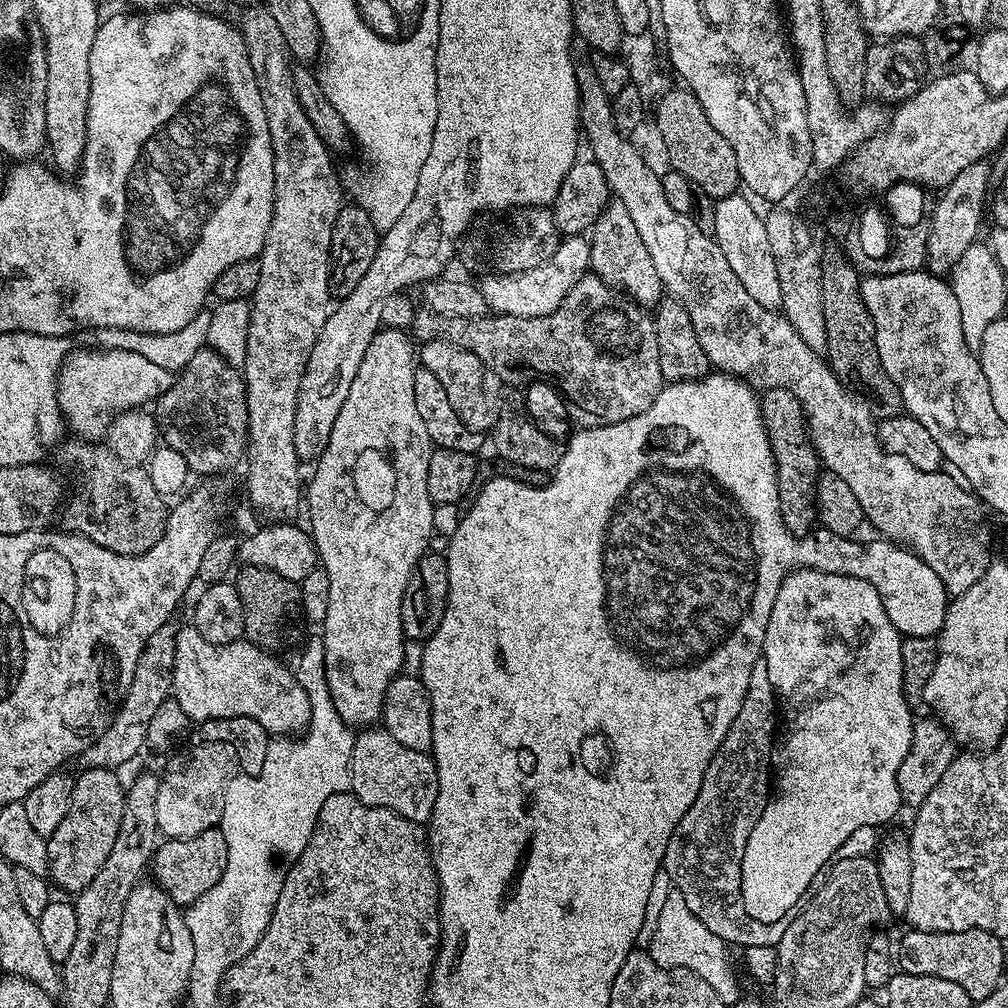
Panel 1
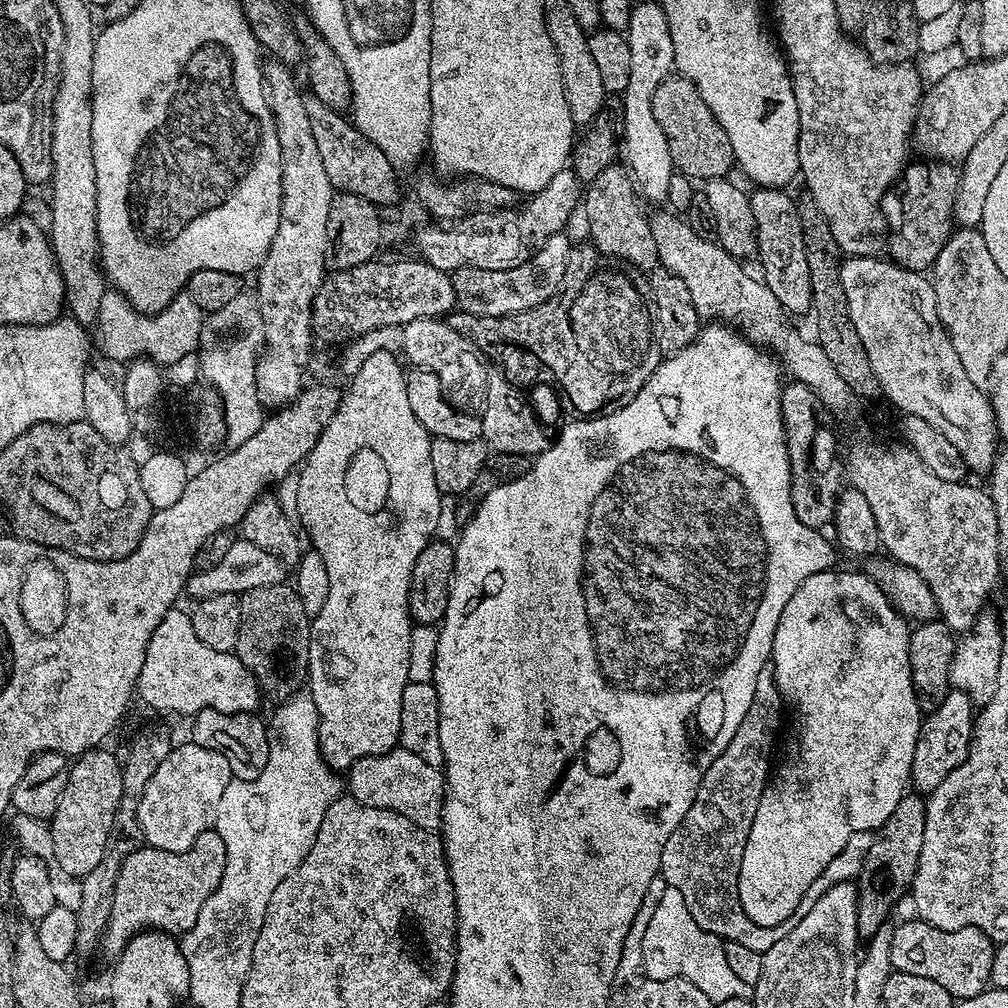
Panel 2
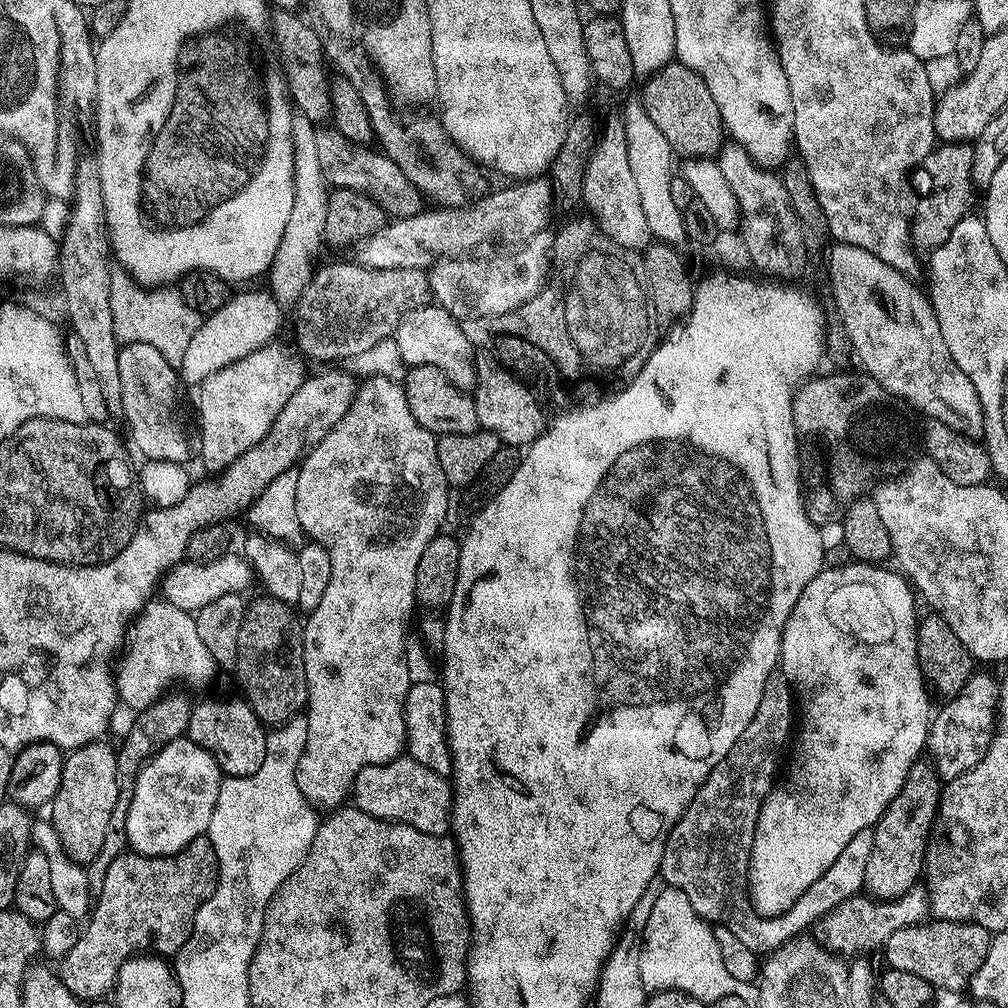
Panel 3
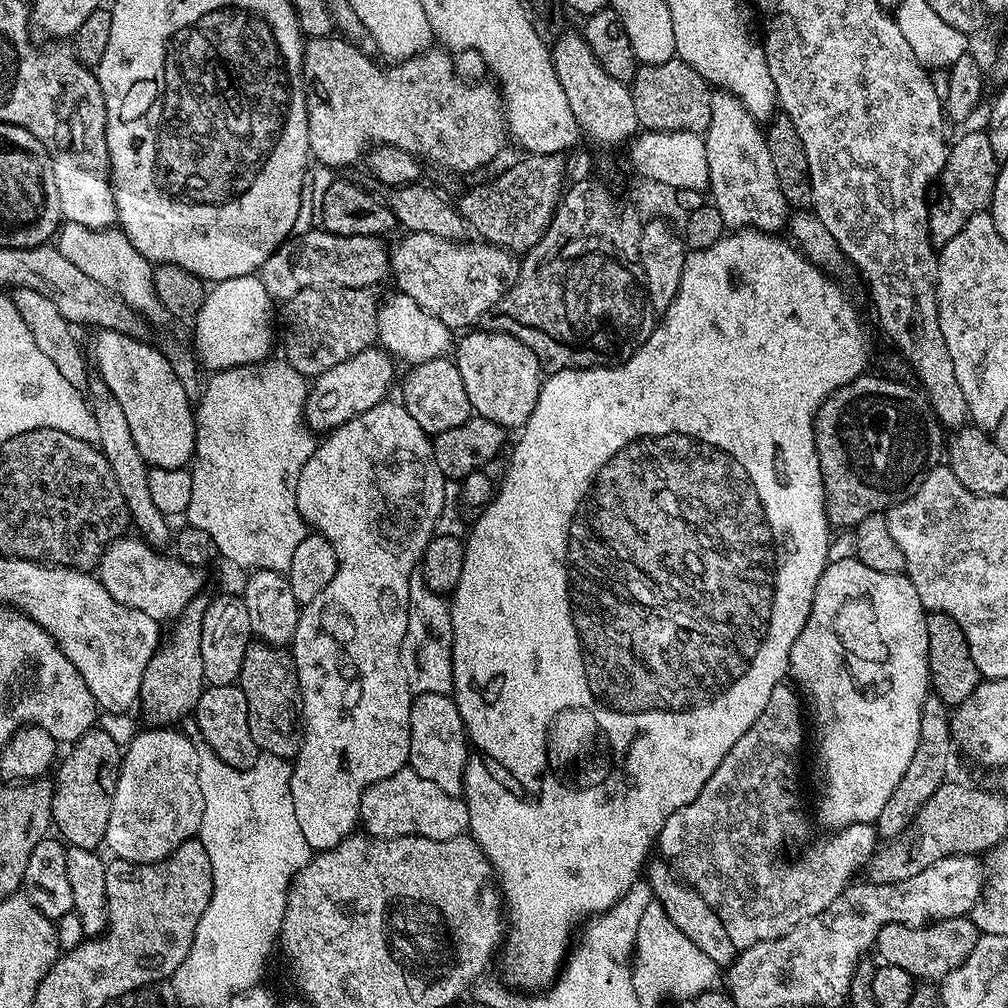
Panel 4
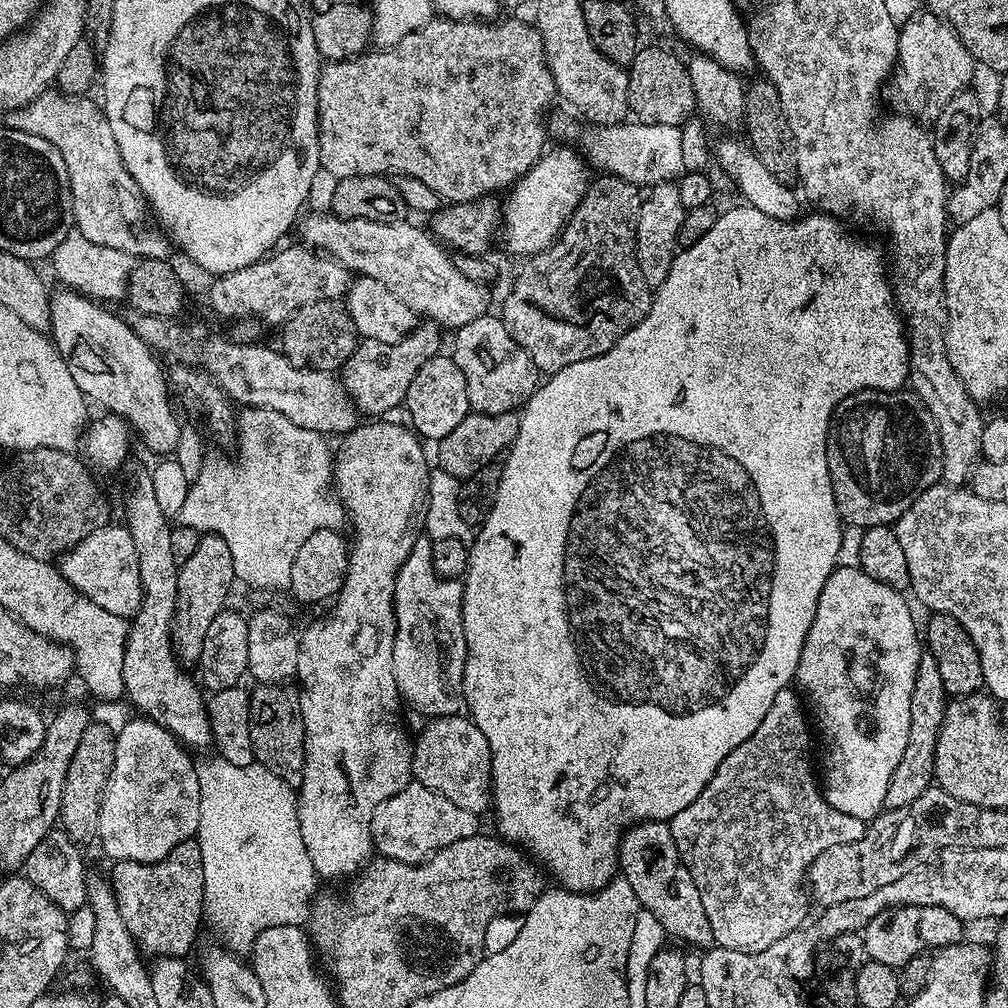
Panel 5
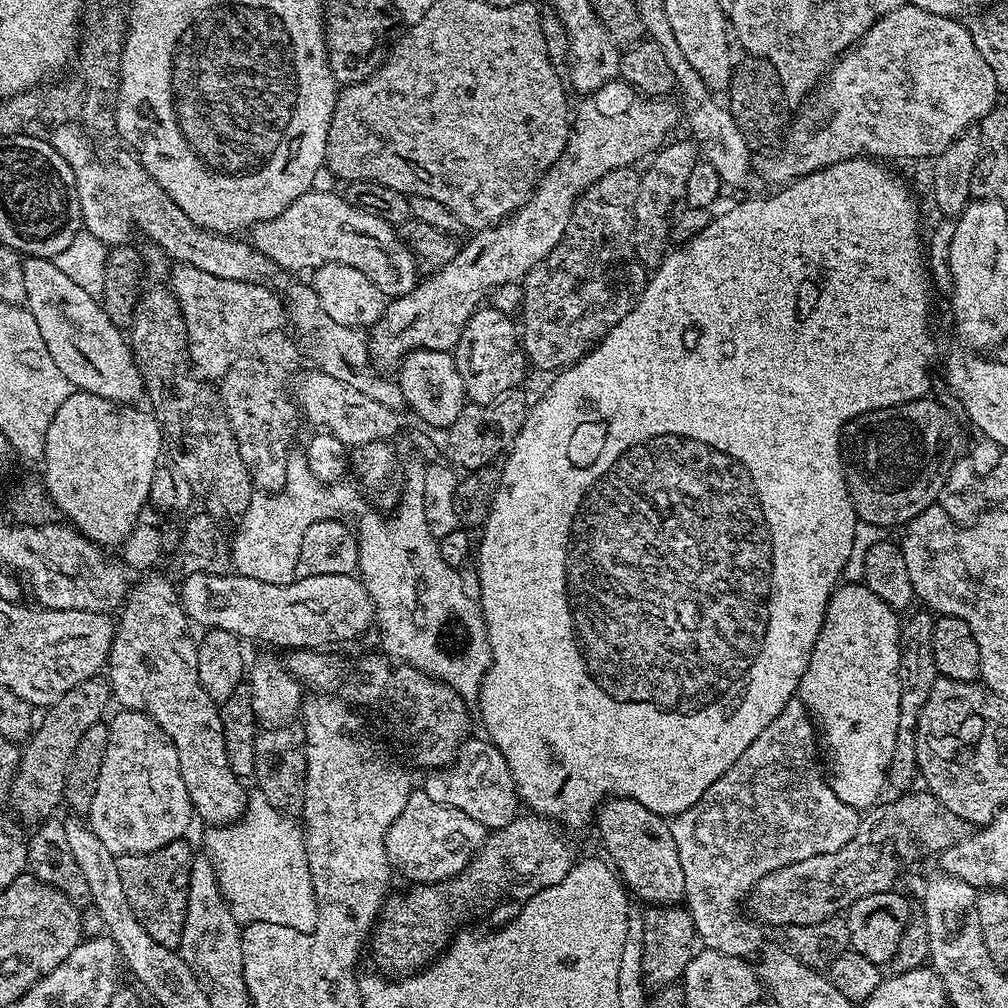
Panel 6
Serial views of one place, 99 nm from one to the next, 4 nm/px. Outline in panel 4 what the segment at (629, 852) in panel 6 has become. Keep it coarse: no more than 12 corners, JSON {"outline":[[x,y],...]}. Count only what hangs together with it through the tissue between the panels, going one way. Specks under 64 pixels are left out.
{"outline":[[660,858],[644,878],[670,920],[727,968],[738,949],[718,914]]}

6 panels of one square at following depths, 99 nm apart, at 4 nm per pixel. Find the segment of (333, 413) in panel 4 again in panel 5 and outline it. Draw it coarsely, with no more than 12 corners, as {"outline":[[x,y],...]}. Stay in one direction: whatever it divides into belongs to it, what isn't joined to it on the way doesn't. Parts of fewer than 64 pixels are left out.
{"outline":[[440,325],[396,344],[361,339],[342,369],[357,413],[399,409],[430,358]]}

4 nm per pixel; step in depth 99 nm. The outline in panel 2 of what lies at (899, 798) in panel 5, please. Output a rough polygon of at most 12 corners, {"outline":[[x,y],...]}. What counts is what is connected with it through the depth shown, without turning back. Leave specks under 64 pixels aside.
{"outline":[[905,794],[875,833],[858,877],[867,942],[909,895],[926,800]]}

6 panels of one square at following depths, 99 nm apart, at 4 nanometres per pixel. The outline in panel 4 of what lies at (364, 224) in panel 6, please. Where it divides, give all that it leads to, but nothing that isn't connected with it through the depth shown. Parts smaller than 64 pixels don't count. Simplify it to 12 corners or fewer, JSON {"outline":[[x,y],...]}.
{"outline":[[409,232],[390,252],[403,295],[451,330],[483,321],[520,275],[487,242]]}

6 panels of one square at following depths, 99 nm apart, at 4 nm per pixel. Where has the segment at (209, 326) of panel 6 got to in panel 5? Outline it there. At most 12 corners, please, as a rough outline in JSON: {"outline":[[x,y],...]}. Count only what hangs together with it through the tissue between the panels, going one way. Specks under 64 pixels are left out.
{"outline":[[281,247],[215,277],[220,316],[282,326],[310,302],[340,300],[348,269]]}

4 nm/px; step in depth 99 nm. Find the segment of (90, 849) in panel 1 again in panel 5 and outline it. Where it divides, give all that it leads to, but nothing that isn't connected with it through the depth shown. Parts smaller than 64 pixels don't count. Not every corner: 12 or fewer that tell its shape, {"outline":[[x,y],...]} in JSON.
{"outline":[[90,722],[66,770],[58,824],[98,837],[116,732]]}

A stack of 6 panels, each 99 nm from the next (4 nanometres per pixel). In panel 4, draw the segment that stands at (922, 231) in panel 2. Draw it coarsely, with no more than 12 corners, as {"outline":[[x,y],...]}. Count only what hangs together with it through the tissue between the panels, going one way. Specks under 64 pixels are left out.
{"outline":[[987,131],[948,149],[928,213],[942,246],[988,212],[998,161]]}

